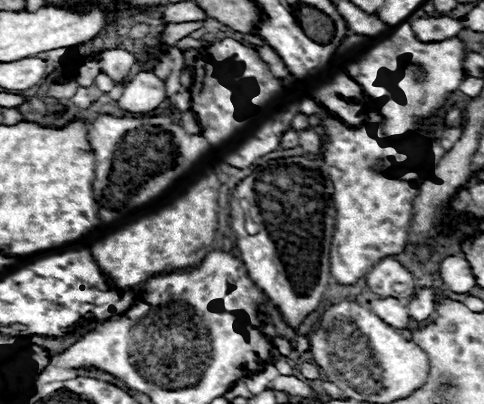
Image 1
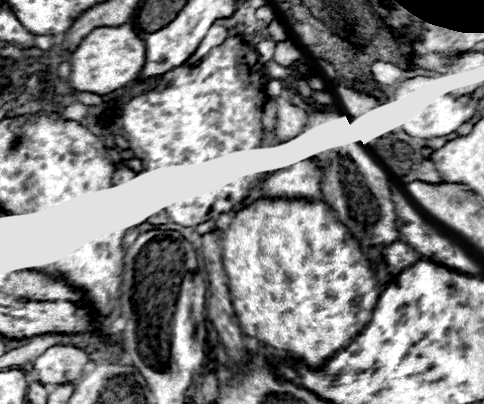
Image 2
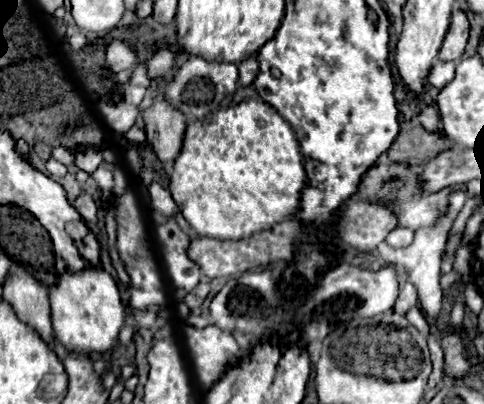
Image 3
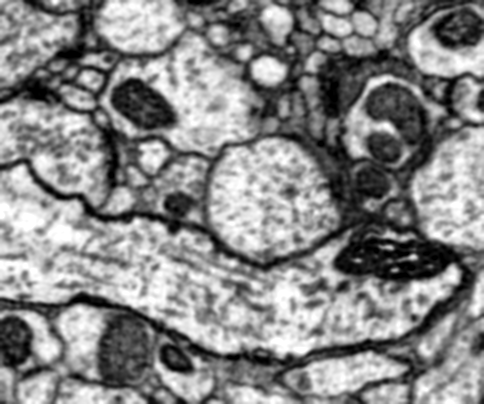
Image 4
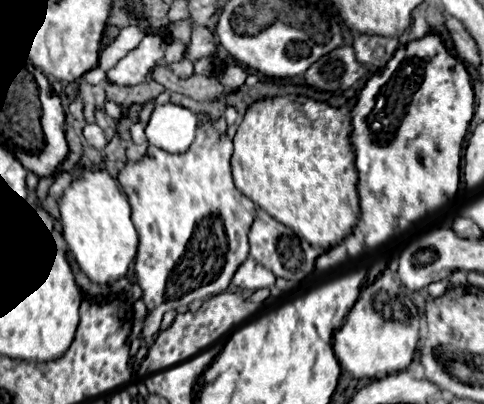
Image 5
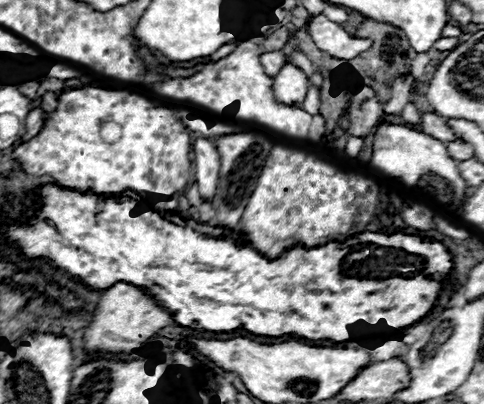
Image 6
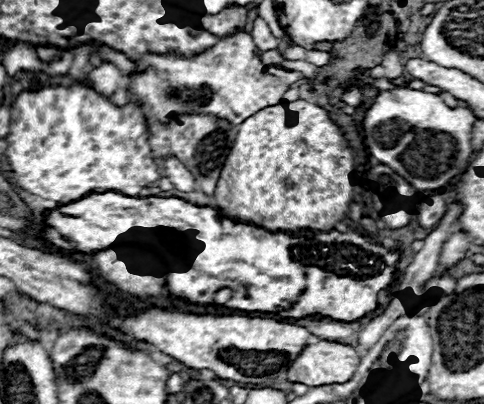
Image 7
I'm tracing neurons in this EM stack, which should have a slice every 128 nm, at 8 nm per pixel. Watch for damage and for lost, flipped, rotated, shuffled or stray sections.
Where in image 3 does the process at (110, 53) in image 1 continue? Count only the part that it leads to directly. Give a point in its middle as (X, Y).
(117, 116)

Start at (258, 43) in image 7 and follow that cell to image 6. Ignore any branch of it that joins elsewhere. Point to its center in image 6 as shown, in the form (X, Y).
(272, 63)

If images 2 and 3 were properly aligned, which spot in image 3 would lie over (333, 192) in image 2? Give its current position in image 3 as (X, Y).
(186, 125)

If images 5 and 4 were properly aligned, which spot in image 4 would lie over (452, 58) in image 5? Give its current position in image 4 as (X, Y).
(424, 299)

